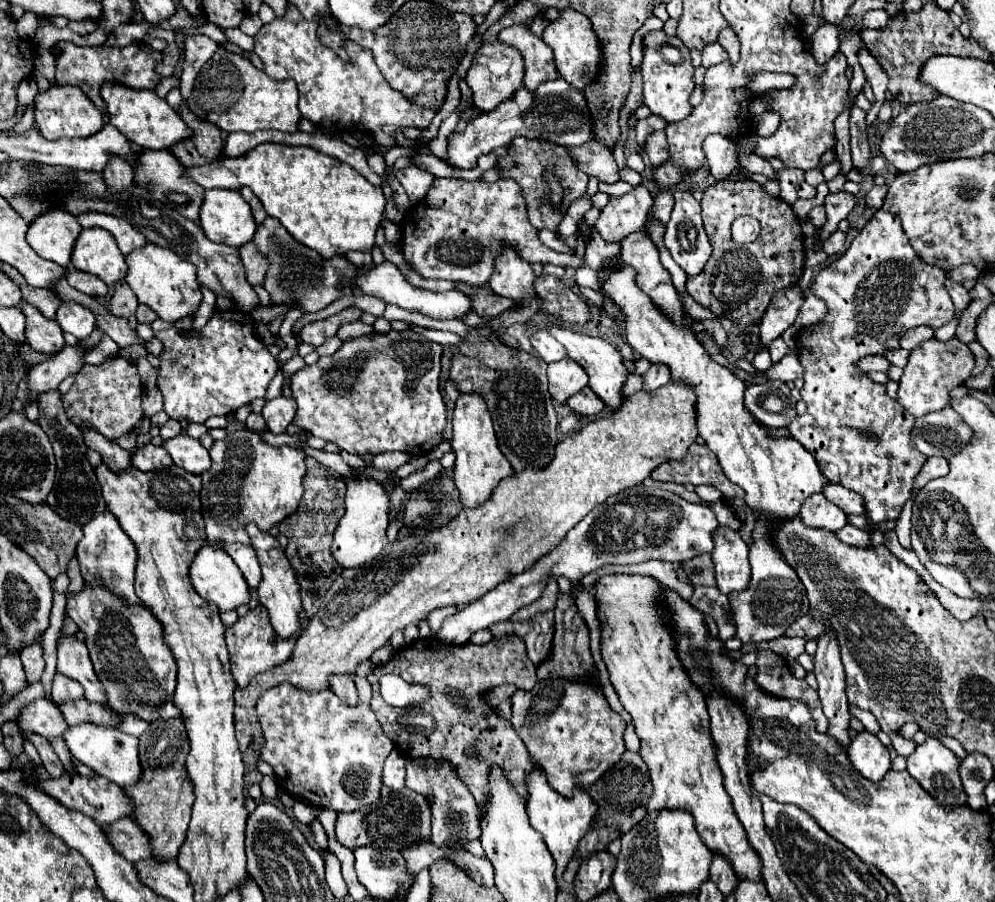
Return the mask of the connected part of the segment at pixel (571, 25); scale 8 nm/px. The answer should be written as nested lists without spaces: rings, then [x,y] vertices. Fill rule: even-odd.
[[[573,9],[561,11],[561,17],[549,23],[549,27],[545,29],[543,41],[553,49],[557,71],[569,85],[583,91],[591,81],[595,81],[595,75],[603,61],[603,45],[597,33],[593,31],[591,21],[583,13],[577,13]]]

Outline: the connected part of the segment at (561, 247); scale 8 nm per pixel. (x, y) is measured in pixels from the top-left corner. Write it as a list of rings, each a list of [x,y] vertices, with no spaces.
[[[539,231],[539,237],[541,237],[541,241],[547,245],[547,247],[551,247],[553,251],[559,251],[559,253],[569,253],[569,255],[573,255],[575,253],[575,249],[571,249],[569,245],[565,245],[563,243],[563,239],[557,235],[557,233],[553,233],[553,231]]]

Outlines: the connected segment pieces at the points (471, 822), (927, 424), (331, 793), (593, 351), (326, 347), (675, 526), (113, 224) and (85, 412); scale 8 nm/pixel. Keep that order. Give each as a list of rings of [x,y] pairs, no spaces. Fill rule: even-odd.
[[[429,759],[431,763],[425,765],[407,765],[407,787],[425,795],[429,799],[431,811],[433,811],[433,825],[431,825],[431,841],[449,847],[465,849],[465,843],[475,841],[481,837],[481,815],[477,801],[469,793],[467,785],[461,783],[461,777],[457,775],[455,767],[451,765],[439,765],[441,761]],[[453,821],[461,821],[461,829],[455,829]]]
[[[947,405],[945,409],[915,419],[913,445],[927,457],[951,457],[971,439],[969,425]]]
[[[281,683],[263,693],[255,709],[265,735],[261,759],[275,769],[283,791],[315,807],[333,807],[339,813],[369,807],[379,799],[383,761],[395,745],[385,737],[369,705],[349,707],[329,689],[305,693]]]
[[[549,325],[547,331],[553,333],[553,337],[567,349],[567,357],[577,361],[585,369],[585,373],[589,375],[589,387],[601,397],[605,407],[615,413],[621,407],[621,403],[625,403],[623,385],[625,385],[625,381],[629,377],[627,367],[623,365],[623,357],[617,351],[617,347],[613,343],[605,341],[605,339],[581,335],[581,333],[575,333],[575,331],[567,331],[567,329],[561,329],[557,325]]]
[[[331,337],[331,339],[327,339],[327,343],[323,343],[321,347],[317,347],[315,351],[319,355],[333,355],[341,345],[343,345],[343,341],[339,337]]]
[[[645,485],[629,487],[627,491],[609,497],[603,505],[597,505],[591,513],[587,513],[551,553],[533,565],[533,569],[503,581],[477,601],[447,617],[437,639],[447,645],[463,645],[475,631],[487,629],[499,621],[507,621],[519,607],[525,607],[541,597],[549,577],[567,577],[569,581],[575,581],[609,563],[627,565],[649,559],[683,563],[701,553],[711,553],[713,533],[717,529],[719,521],[713,509],[705,505],[687,503],[679,495],[663,489],[649,489]]]
[[[83,213],[77,217],[79,223],[83,227],[101,227],[101,229],[107,229],[123,255],[129,255],[133,249],[141,249],[141,245],[147,245],[147,239],[141,237],[141,233],[137,233],[137,229],[133,229],[127,221],[115,217],[115,215],[107,215],[107,213]]]
[[[109,357],[101,365],[85,365],[85,369],[77,373],[69,393],[63,395],[63,405],[69,421],[77,423],[81,429],[97,429],[97,433],[115,441],[121,435],[131,433],[145,417],[141,399],[143,383],[137,367],[123,357]]]

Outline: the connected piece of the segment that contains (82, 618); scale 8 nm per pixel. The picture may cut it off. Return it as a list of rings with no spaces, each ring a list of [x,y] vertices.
[[[83,585],[79,593],[67,597],[67,615],[85,633],[93,669],[103,683],[109,707],[117,713],[137,713],[143,721],[169,719],[177,715],[173,693],[177,685],[177,667],[171,651],[165,647],[161,623],[141,605],[125,605],[101,585]]]

